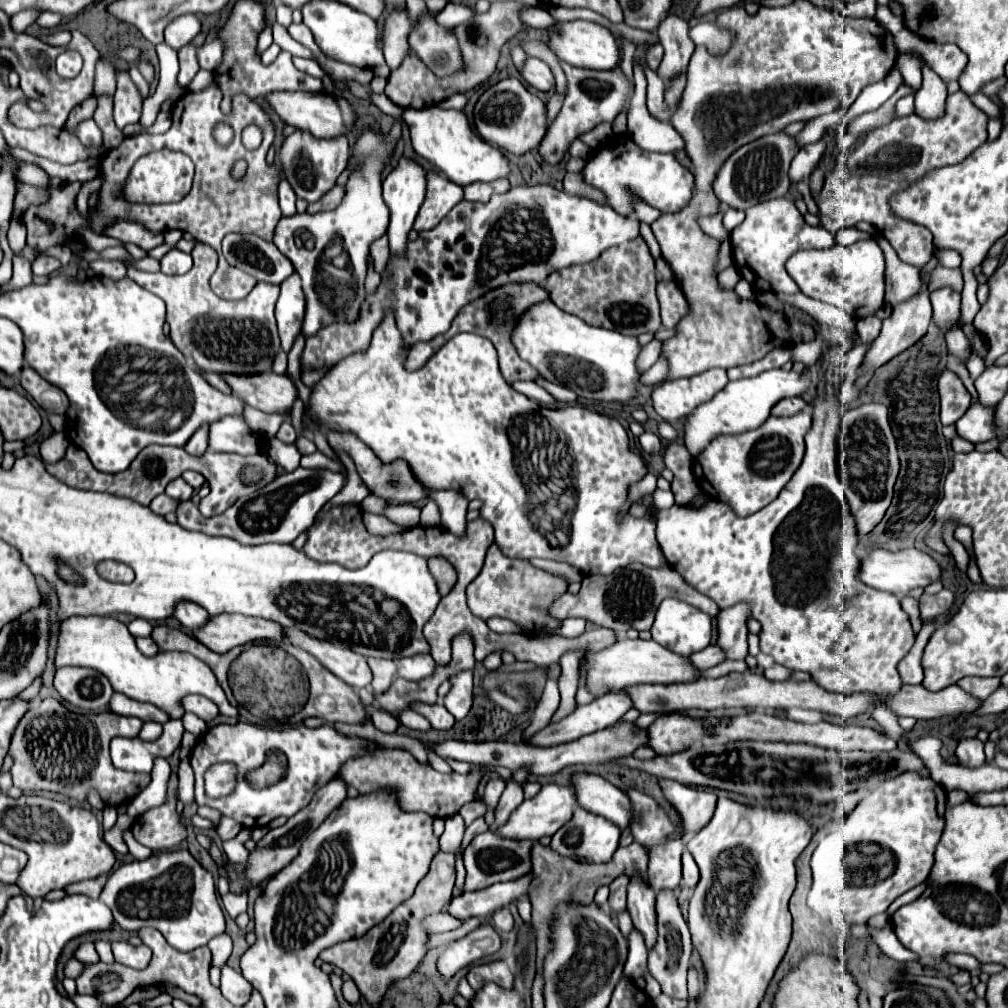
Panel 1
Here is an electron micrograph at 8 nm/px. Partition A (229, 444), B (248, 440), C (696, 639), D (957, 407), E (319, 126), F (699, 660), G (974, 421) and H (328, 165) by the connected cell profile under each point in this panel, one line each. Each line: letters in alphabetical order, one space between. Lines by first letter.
A B
C
D
E
F
G
H

